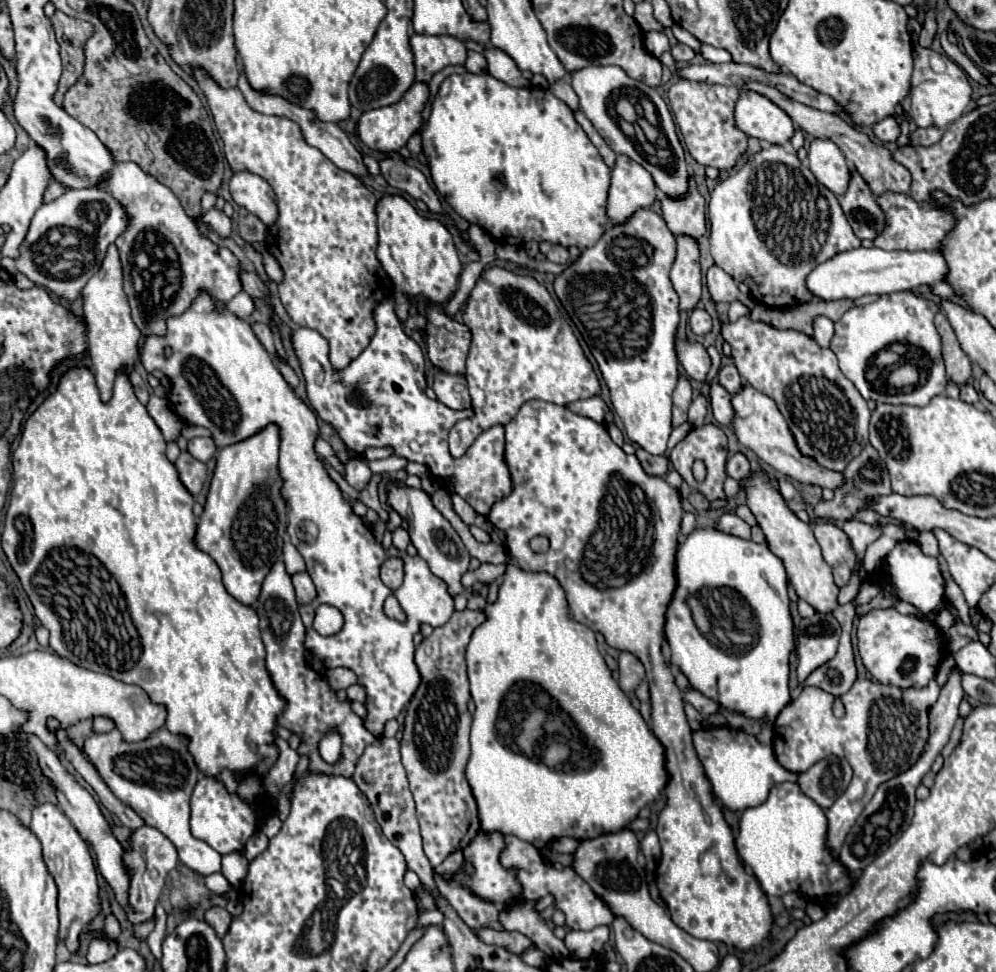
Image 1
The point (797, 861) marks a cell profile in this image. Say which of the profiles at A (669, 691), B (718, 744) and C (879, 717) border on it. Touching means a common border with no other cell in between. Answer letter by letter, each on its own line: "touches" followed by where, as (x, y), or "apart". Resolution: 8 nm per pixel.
A: touches (747, 867)
B: touches (768, 794)
C: touches (825, 835)

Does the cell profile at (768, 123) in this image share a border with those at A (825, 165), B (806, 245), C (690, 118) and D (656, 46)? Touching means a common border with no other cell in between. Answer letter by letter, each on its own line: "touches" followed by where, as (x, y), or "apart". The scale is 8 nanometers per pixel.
A: apart
B: touches (776, 144)
C: touches (735, 121)
D: apart

